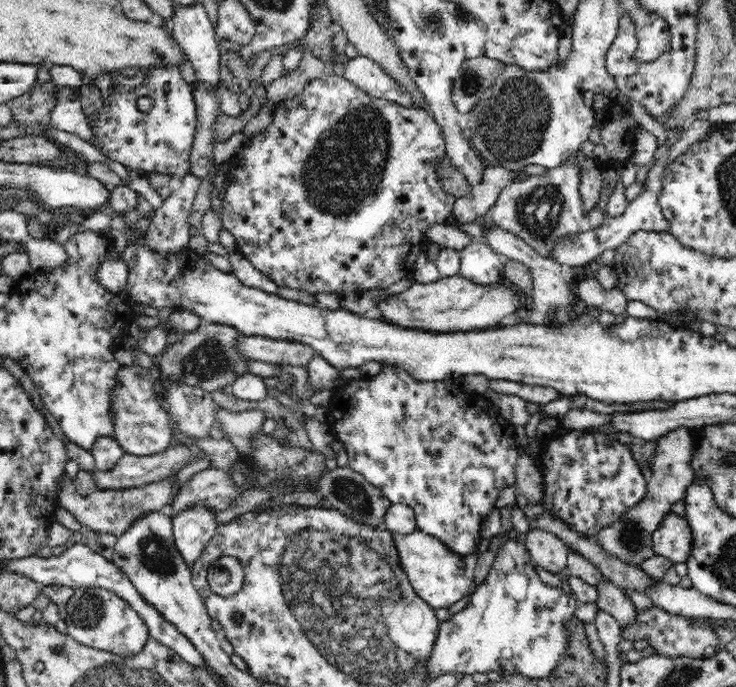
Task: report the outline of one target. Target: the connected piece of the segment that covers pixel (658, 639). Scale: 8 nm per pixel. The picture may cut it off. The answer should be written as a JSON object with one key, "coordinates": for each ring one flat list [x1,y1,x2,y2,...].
{"coordinates":[[642,608,637,610,636,622,628,628,621,630,622,640,632,640,632,642,642,639,648,640,648,644,653,648,652,654,664,656,686,656,694,659,713,658,718,651,720,642,716,632,713,630,713,622,706,622,702,618,693,620,692,617,680,617,677,615,666,615,660,613,656,608]]}

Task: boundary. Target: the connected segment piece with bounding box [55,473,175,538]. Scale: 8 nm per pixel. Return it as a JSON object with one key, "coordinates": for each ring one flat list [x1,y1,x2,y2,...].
{"coordinates":[[65,473,56,480,58,494,55,498,56,501,59,501,58,506,73,514,80,524,96,532,110,534,117,538,130,528,135,519,142,518,144,514,150,514,150,512,161,512,164,506,170,503,173,498,174,481,175,474,172,474,164,480,150,482,150,484,144,484,136,488,103,489,88,496,82,496,76,492,73,479]]}

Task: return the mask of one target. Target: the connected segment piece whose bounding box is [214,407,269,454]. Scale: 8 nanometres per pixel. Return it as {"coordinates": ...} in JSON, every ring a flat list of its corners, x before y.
{"coordinates":[[220,407,214,414,214,425,222,427,224,438,230,440,242,454,250,450,250,438,254,438,254,434,258,434,258,430,268,422,268,416,262,410,234,413]]}

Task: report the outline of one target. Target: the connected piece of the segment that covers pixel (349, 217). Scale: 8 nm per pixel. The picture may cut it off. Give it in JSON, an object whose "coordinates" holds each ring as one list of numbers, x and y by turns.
{"coordinates":[[328,72,324,78,317,78,311,80,300,94,296,95,292,99,287,99,280,102,275,106,274,120,266,128,254,136,247,139,245,148,242,149,242,152,237,154,229,163,228,163,228,177,230,178,230,186,226,188,226,196,223,198,223,211,220,215,223,228,226,228,232,236,235,238,238,252,242,257,245,257,246,260,250,261,256,270,259,270,264,276,267,276,272,282,275,282,278,286,288,286,288,288,294,288,294,290,306,290,310,294,320,294,320,292,350,292,350,291,370,291,371,289,386,289,390,284,397,283,402,279,411,277,412,270,415,264,418,262,418,256,420,252,424,250,424,246,427,246,431,243,430,240,425,236,428,226,432,224,440,224,446,222,446,218,452,214,452,206,456,202,456,198,448,195,444,189,442,189,442,179,438,177,438,166,437,164,441,161,446,160,448,155,445,150,445,141,443,140,443,134,441,127,437,124,437,121,434,119,434,115,430,111,423,110,422,107,404,107,401,103,392,102,386,98,376,98,372,94,368,94,366,91,360,90,354,83,346,80,341,74,335,74]]}

